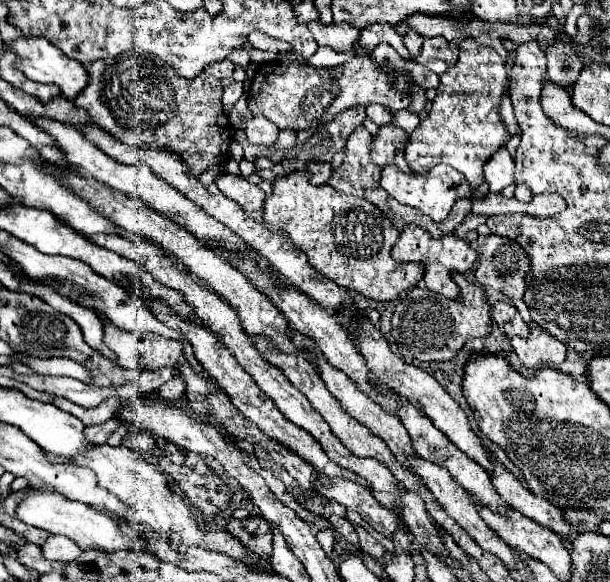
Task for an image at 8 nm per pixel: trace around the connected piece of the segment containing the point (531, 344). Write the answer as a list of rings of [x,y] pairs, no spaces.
[[[532,327],[528,339],[512,337],[512,349],[526,369],[540,369],[546,365],[560,365],[566,359],[566,347],[540,327]]]

